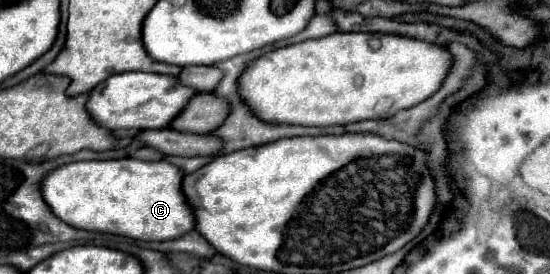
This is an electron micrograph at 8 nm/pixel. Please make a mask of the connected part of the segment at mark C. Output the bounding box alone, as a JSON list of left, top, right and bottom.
[42,158,194,240]

